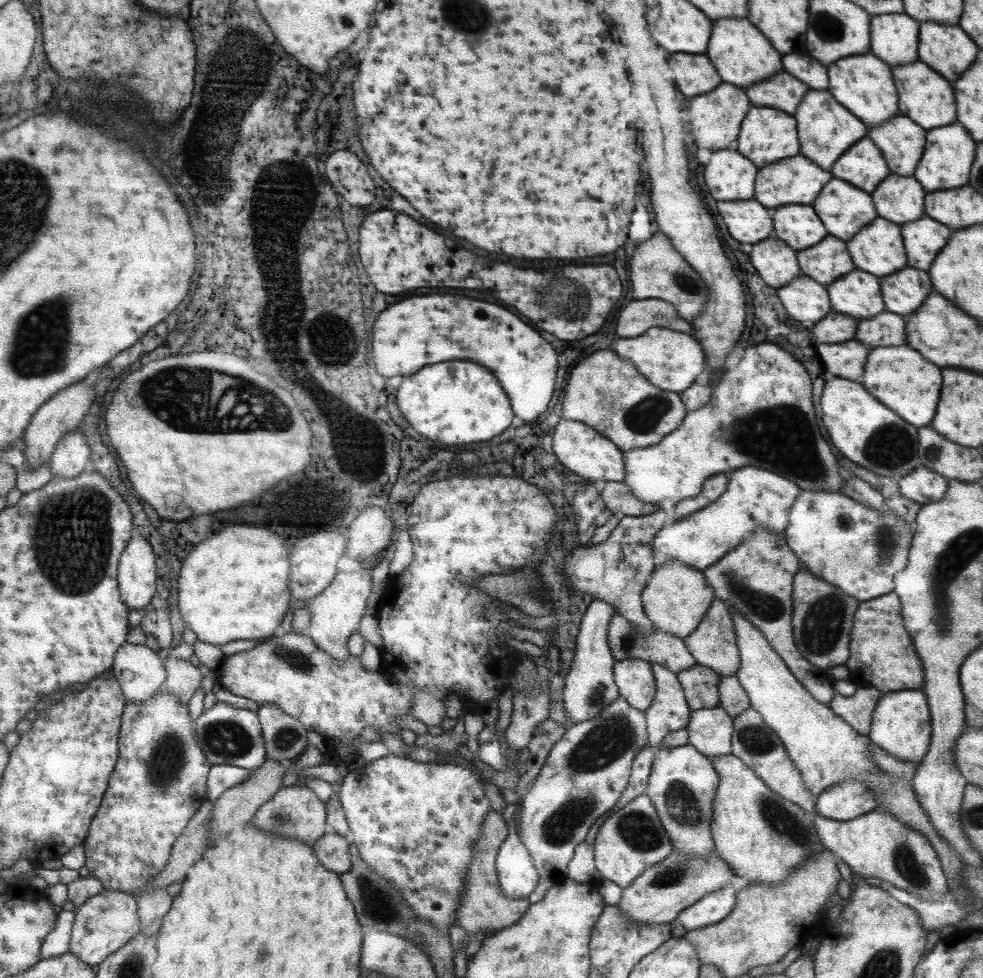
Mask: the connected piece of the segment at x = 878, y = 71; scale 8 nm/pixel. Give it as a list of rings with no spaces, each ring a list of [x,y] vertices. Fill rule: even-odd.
[[[872,53],[854,54],[833,62],[828,72],[830,94],[857,115],[868,128],[881,125],[898,114],[898,94],[895,80],[892,80],[893,72],[890,72],[888,63],[884,64],[884,59]]]

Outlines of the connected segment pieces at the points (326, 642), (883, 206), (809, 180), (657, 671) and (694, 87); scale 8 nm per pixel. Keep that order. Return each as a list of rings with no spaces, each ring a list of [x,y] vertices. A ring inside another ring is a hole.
[[[352,572],[352,574],[338,574],[334,578],[334,586],[326,590],[326,594],[319,594],[313,599],[308,599],[306,608],[311,614],[311,623],[302,634],[310,636],[318,648],[337,660],[346,660],[351,657],[348,650],[348,638],[360,629],[362,617],[365,615],[366,600],[372,594],[372,572]]]
[[[906,176],[886,177],[882,186],[874,192],[874,206],[878,206],[878,216],[890,218],[890,222],[906,224],[920,220],[924,214],[926,190],[916,178]]]
[[[798,154],[798,158],[786,158],[760,168],[756,180],[756,196],[758,196],[756,199],[771,209],[786,204],[814,204],[814,200],[818,198],[818,194],[822,192],[822,188],[828,184],[830,178],[832,178],[830,172],[824,172],[821,166],[816,166],[814,162]]]
[[[655,662],[652,667],[657,681],[656,700],[644,714],[648,722],[649,744],[656,748],[670,733],[689,725],[693,710],[677,674]]]
[[[672,54],[670,58],[678,90],[697,97],[717,88],[724,80],[718,75],[713,61],[702,54]]]

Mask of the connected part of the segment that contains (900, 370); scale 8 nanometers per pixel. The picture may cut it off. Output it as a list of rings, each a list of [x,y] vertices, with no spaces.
[[[898,346],[898,348],[874,348],[870,352],[870,366],[866,366],[866,386],[890,406],[890,410],[898,410],[902,418],[919,430],[928,426],[936,414],[936,404],[940,402],[940,388],[942,388],[942,372],[932,362],[924,360],[920,352]]]

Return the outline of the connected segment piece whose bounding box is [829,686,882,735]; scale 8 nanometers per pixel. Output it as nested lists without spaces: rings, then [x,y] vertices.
[[[873,686],[858,688],[850,697],[843,696],[834,689],[829,708],[841,715],[861,735],[867,735],[871,731],[873,712],[881,696],[881,692]]]

